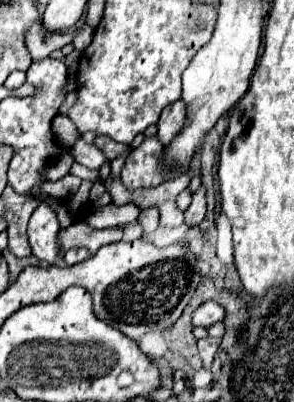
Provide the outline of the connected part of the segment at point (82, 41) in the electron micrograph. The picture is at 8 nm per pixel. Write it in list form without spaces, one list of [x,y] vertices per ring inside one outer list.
[[[85,27],[77,37],[75,37],[75,41],[73,41],[73,47],[75,47],[75,51],[83,51],[85,47],[89,47],[89,43],[93,41],[93,33],[95,33],[95,29],[93,27]]]

